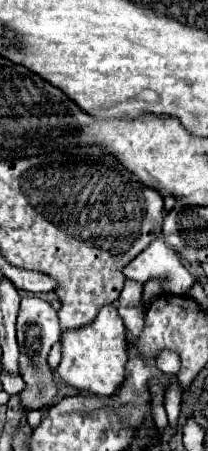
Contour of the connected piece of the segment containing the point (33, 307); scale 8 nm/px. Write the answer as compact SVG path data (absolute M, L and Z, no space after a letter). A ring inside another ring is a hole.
M24 297L20 303L16 331L18 331L18 345L20 345L18 371L26 383L26 387L20 391L20 405L22 405L24 413L50 407L54 403L54 397L58 395L58 389L60 389L60 385L54 377L54 371L48 365L48 353L50 353L52 345L62 335L60 325L58 325L58 315L50 303L42 301L38 297Z

